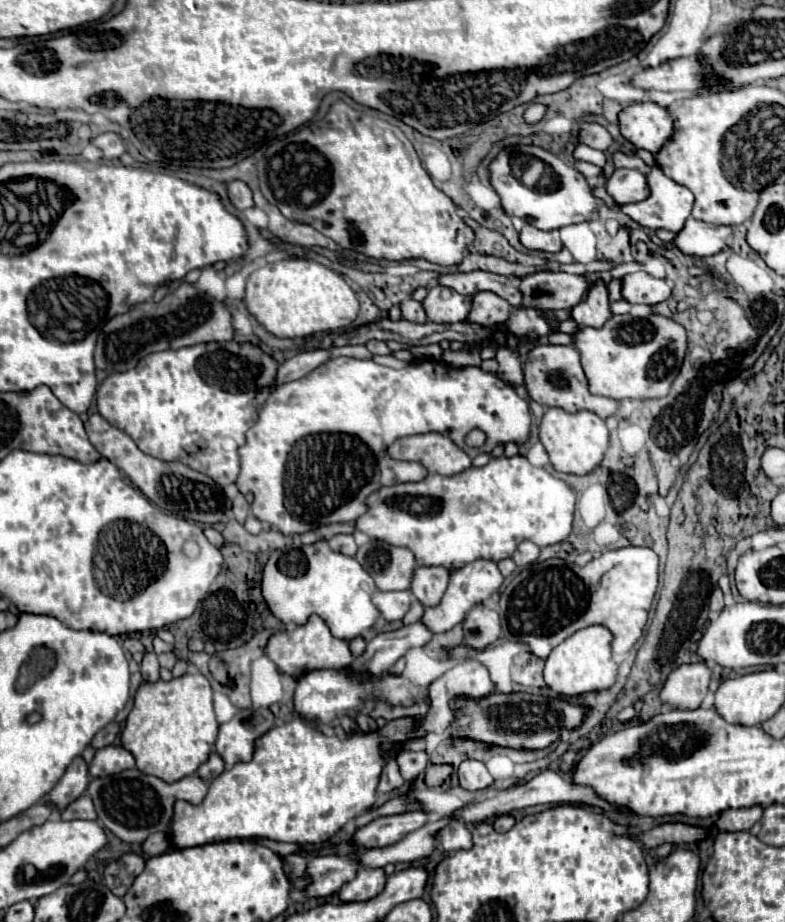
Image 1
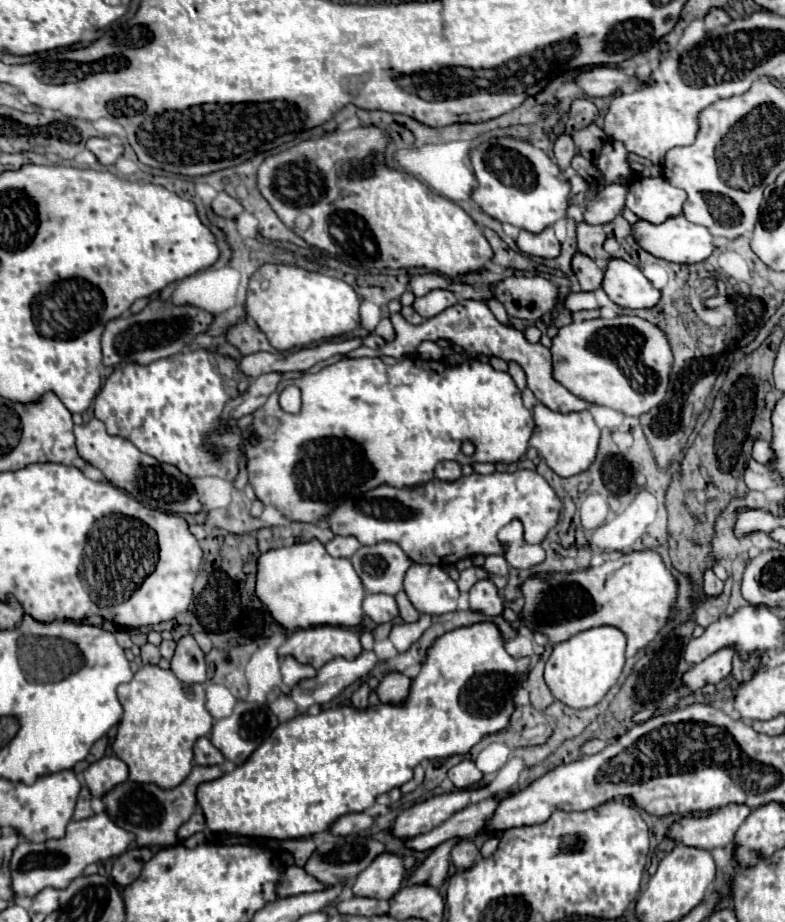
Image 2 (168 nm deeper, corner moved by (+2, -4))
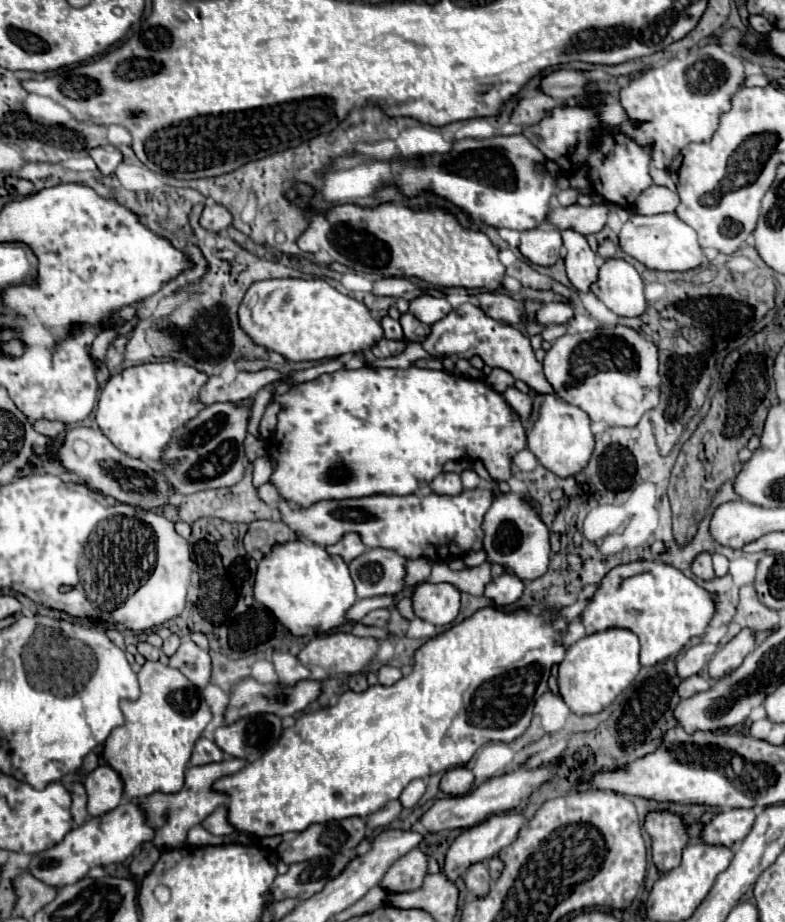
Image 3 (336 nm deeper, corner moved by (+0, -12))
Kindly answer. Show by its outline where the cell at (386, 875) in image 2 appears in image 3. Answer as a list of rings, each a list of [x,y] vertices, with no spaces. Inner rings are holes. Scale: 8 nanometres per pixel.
[[[414,848],[390,866],[390,870],[382,880],[382,886],[390,892],[410,892],[422,886],[426,874],[428,874],[428,856],[420,848]]]

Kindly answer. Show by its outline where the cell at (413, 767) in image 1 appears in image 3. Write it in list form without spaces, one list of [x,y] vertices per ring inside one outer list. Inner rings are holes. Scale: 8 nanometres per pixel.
[[[412,780],[412,782],[402,790],[402,796],[400,796],[402,806],[404,806],[404,808],[412,808],[412,806],[416,806],[418,800],[422,798],[424,790],[426,790],[424,780]]]

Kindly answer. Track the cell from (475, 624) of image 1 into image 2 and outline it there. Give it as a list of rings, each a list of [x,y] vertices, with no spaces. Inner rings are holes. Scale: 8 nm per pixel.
[[[480,580],[470,590],[470,610],[480,612],[484,616],[500,616],[502,614],[502,598],[492,580]]]

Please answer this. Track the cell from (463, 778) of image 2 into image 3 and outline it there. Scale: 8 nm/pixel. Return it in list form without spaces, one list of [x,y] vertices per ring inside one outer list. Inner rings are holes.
[[[452,768],[440,780],[440,790],[448,796],[462,796],[470,792],[474,784],[474,774],[468,768]]]

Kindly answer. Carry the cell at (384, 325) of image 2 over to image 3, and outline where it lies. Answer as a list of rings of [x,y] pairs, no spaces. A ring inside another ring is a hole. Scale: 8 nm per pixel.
[[[384,316],[380,320],[380,326],[384,330],[384,338],[388,340],[404,340],[404,332],[402,332],[402,326],[398,320],[392,320],[390,316]]]

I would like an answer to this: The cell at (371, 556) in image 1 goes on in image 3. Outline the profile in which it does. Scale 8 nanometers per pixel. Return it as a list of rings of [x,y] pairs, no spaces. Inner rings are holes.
[[[366,550],[348,568],[358,598],[398,594],[404,588],[404,558],[394,550]]]

